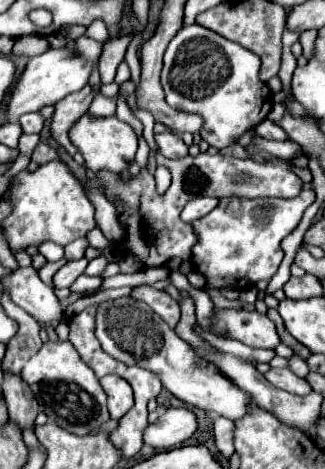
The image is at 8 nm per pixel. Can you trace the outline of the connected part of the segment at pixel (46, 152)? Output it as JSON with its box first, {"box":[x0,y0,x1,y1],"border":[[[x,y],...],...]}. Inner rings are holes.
{"box":[35,142,57,166],"border":[[[39,142],[37,148],[35,148],[35,162],[41,166],[41,164],[47,164],[51,160],[57,160],[57,152],[51,146]]]}

